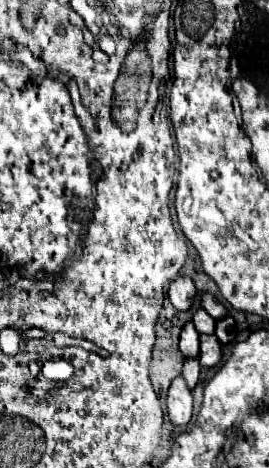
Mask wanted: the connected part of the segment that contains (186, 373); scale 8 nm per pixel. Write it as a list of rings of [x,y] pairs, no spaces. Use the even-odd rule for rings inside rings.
[[[186,358],[184,362],[184,370],[182,370],[182,376],[186,378],[188,386],[194,388],[196,382],[198,382],[198,376],[200,376],[200,364],[196,358]]]

